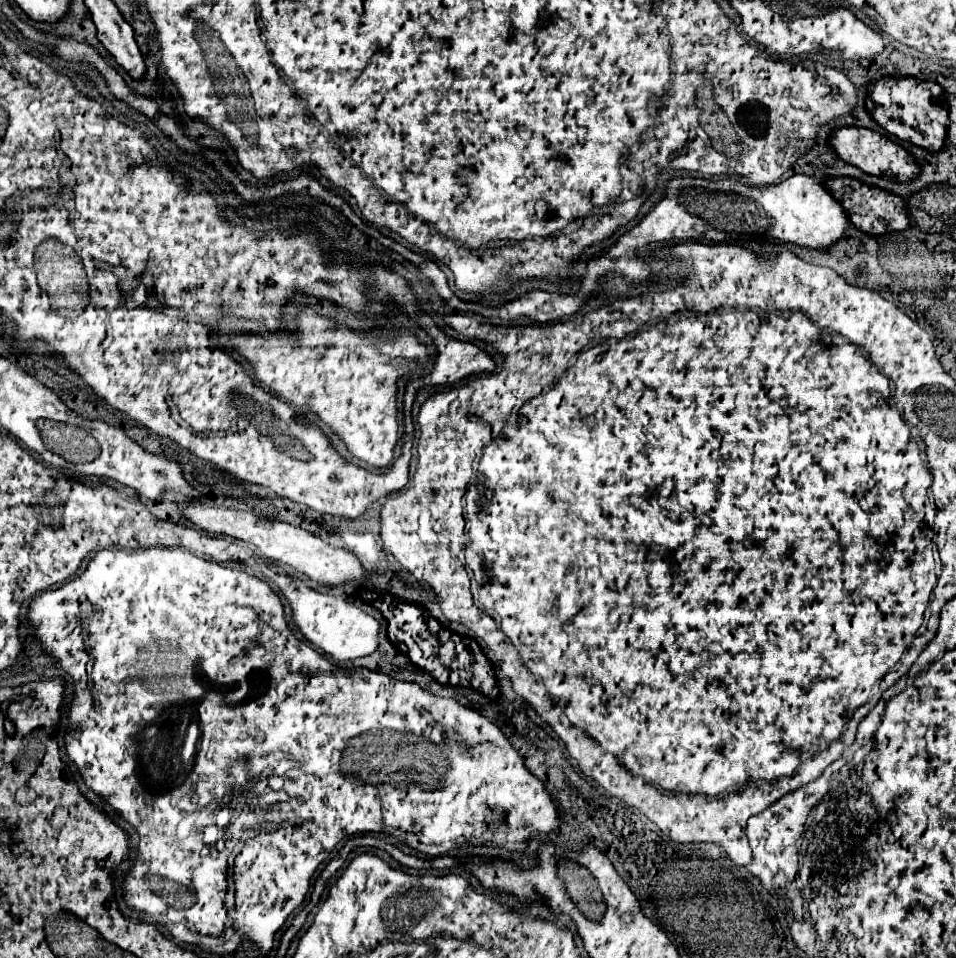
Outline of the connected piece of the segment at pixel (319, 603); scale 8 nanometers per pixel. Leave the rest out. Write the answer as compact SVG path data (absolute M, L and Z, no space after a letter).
M286 577L286 595L284 597L290 601L294 625L318 649L322 649L326 655L332 655L332 659L336 659L336 663L344 663L344 661L364 657L364 655L370 655L376 651L380 625L372 615L364 613L360 607L356 607L348 601L340 601L340 597L334 597L330 593L314 591L314 589L306 587L300 579L292 579L292 577Z

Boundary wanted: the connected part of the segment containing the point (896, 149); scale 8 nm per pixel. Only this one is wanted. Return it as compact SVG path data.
M836 127L830 137L828 137L830 147L838 153L838 157L850 165L860 167L864 173L870 175L884 175L884 177L892 177L898 181L908 181L918 177L918 165L914 163L914 159L910 157L910 153L906 153L898 143L894 143L892 139L888 139L886 135L866 129L866 127Z

